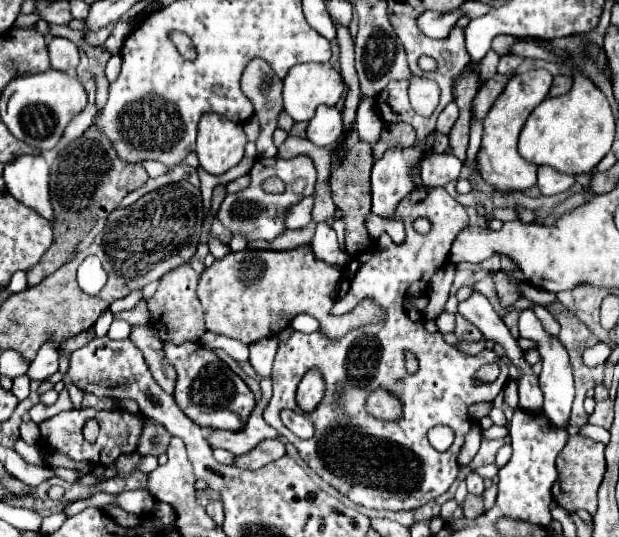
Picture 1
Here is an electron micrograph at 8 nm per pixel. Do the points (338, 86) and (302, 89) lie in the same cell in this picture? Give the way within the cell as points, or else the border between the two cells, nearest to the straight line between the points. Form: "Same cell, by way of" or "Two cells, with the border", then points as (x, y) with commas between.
Same cell, by way of (320, 89)

